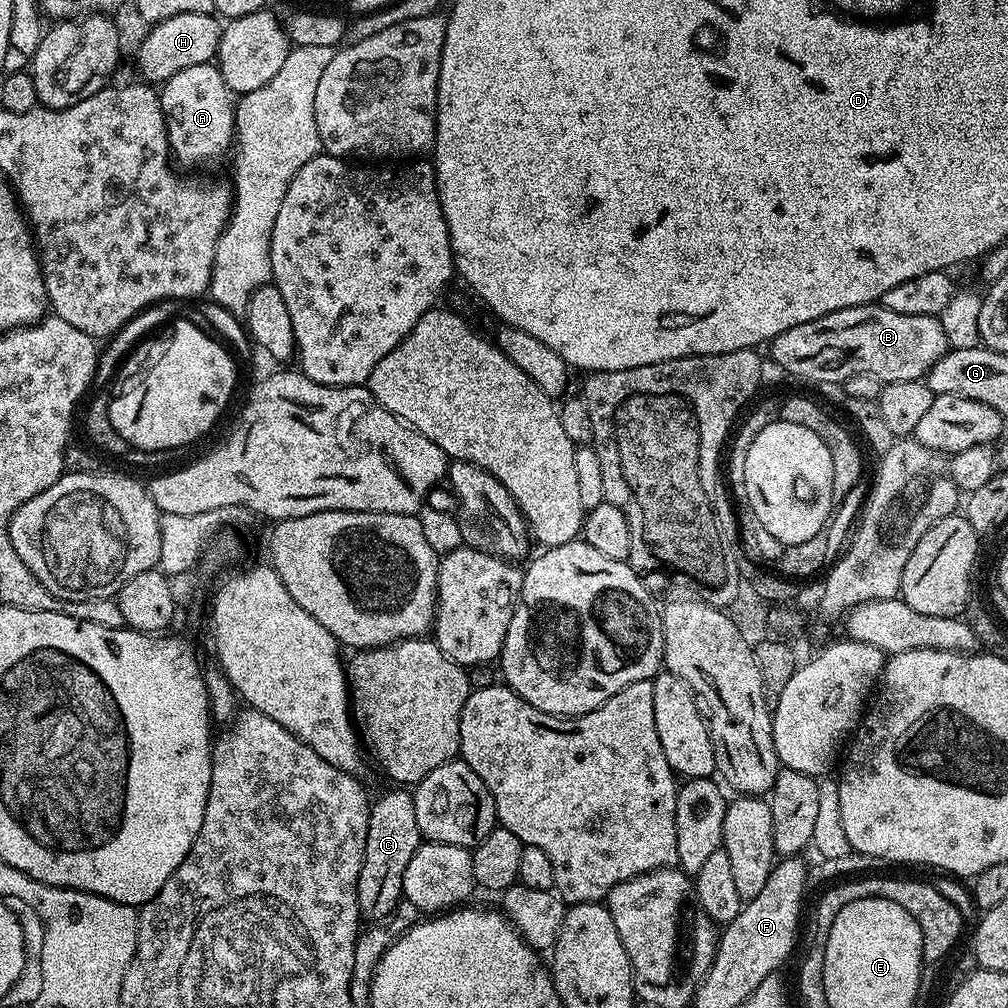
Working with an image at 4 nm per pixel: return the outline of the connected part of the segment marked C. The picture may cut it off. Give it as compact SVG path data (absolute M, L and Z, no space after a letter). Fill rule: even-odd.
M392 786L389 792L371 801L366 830L366 854L358 874L358 906L365 921L387 921L392 911L399 906L404 894L402 874L406 874L406 866L410 858L414 858L421 843L418 818L414 818L414 798L407 787Z

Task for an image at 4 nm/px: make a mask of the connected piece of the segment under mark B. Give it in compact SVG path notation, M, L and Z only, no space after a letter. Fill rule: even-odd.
M879 303L863 304L846 310L838 310L818 318L814 322L802 322L770 342L772 360L784 372L797 376L800 380L813 380L816 384L843 385L854 374L874 374L884 384L910 382L927 377L928 371L948 353L948 339L939 319L922 314L894 314Z

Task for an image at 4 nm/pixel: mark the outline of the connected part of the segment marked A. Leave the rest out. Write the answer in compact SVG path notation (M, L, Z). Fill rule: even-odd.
M215 63L186 66L159 89L160 105L166 122L168 151L181 169L196 168L216 160L231 149L236 135L234 94L226 86ZM184 167L184 168L183 168Z

